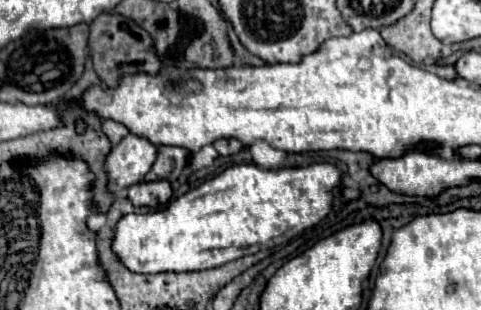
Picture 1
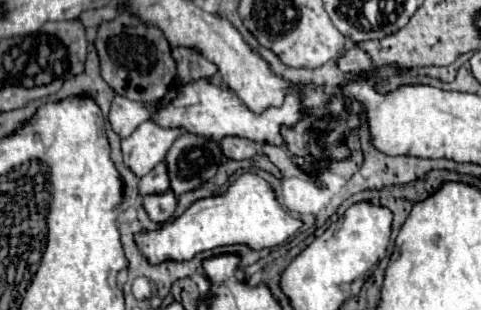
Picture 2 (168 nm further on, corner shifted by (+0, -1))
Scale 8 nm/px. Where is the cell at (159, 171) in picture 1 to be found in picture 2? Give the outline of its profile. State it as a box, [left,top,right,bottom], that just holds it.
[139,161,169,195]

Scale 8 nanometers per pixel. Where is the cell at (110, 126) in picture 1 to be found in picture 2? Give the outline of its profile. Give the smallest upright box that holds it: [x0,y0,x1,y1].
[109,95,151,139]

